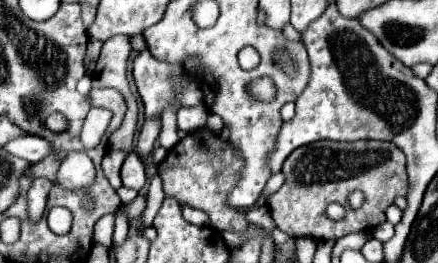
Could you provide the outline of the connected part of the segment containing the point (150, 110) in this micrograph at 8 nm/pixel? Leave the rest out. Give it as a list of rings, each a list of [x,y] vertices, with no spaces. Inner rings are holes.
[[[147,49],[141,51],[135,59],[133,59],[133,79],[135,85],[139,89],[139,95],[143,99],[145,105],[145,117],[147,119],[157,119],[163,115],[163,111],[171,105],[171,103],[179,103],[181,107],[195,107],[203,103],[203,91],[199,87],[199,83],[191,81],[183,87],[175,87],[175,79],[183,73],[183,65],[181,63],[167,63],[167,61],[159,61],[155,59]]]

